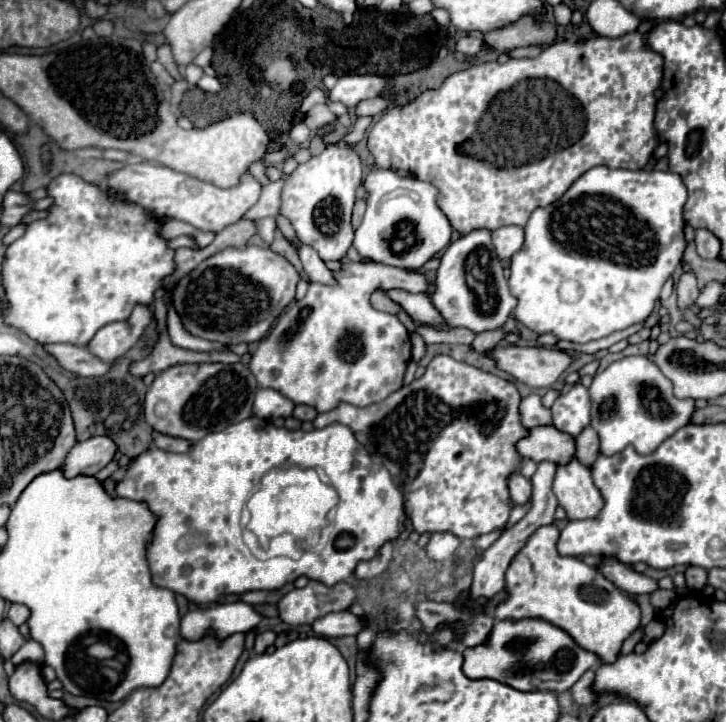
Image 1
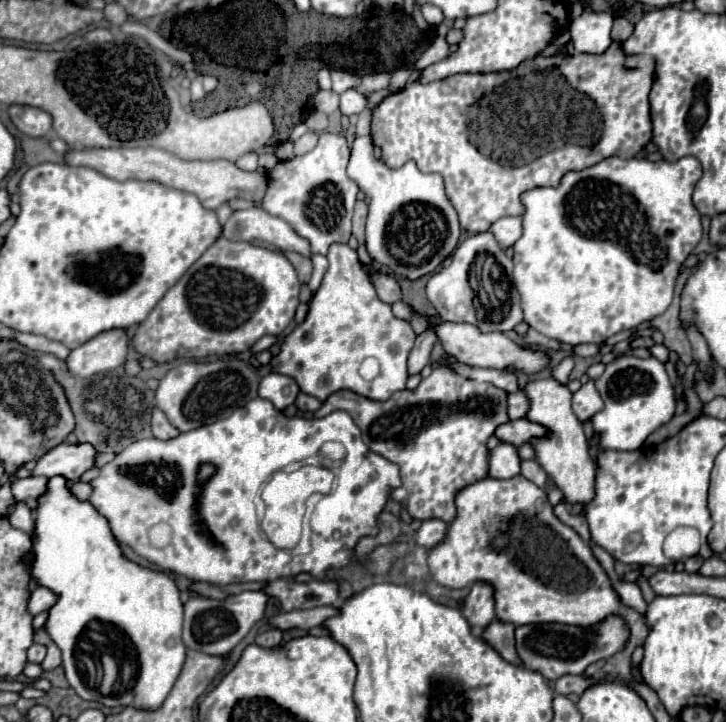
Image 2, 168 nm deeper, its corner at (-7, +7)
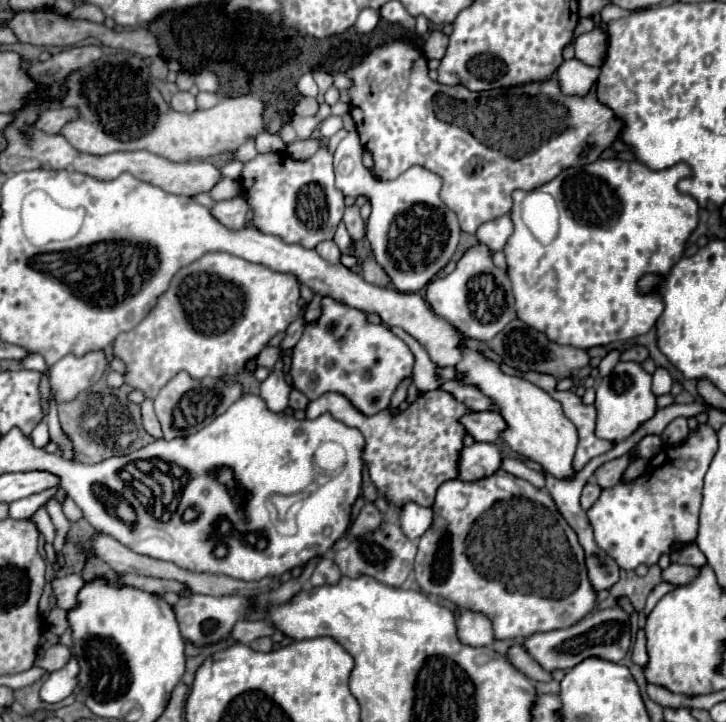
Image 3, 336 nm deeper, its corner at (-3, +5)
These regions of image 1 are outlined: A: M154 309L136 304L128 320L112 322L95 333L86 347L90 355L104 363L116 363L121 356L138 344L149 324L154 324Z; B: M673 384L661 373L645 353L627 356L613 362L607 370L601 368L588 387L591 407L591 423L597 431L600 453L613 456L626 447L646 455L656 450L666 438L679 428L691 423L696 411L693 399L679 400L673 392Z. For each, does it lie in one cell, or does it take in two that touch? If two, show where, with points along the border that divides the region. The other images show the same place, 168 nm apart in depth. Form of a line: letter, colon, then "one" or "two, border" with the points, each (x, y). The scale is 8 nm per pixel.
A: one
B: one

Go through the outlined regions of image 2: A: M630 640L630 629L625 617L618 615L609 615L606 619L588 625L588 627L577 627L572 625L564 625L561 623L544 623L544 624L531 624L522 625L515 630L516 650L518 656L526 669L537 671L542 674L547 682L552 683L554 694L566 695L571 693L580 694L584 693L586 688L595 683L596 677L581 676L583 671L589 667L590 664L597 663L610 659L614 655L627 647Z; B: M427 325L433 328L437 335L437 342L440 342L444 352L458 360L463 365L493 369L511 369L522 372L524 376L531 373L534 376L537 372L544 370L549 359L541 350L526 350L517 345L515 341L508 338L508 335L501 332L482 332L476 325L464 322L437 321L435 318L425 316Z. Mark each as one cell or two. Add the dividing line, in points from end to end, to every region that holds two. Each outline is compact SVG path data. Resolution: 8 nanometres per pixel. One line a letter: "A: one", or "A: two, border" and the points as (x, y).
A: two, border (580, 674), (564, 674), (552, 683)
B: one

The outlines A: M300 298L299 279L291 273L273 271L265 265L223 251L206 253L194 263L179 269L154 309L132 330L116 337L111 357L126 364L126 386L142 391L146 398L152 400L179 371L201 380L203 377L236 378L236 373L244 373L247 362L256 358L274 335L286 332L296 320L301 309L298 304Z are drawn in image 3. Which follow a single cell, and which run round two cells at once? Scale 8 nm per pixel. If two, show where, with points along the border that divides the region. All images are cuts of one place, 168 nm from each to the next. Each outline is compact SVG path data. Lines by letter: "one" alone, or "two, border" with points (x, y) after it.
A: one

